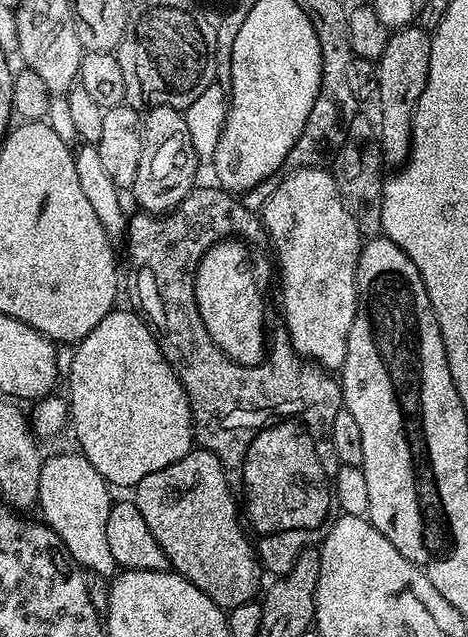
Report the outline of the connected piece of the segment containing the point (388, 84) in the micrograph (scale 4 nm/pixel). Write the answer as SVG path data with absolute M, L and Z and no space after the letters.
M413 24L396 28L389 33L386 48L375 63L376 93L378 101L380 100L380 156L389 167L403 167L408 161L408 153L412 150L412 117L414 108L418 108L418 100L422 100L422 92L428 83L431 47L432 34L425 27Z

